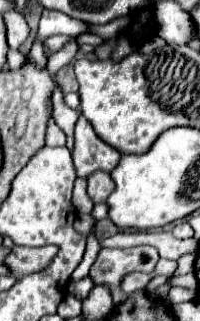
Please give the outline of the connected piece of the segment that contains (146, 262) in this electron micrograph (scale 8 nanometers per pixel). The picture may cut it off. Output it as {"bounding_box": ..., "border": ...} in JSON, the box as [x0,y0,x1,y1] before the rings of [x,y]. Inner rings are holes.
{"bounding_box":[89,247,159,305],"border":[[[131,247],[131,249],[101,249],[95,263],[89,269],[89,277],[93,285],[105,285],[111,291],[113,305],[121,305],[127,299],[127,293],[119,289],[121,279],[133,271],[151,273],[155,263],[159,261],[159,253],[155,247]]]}

